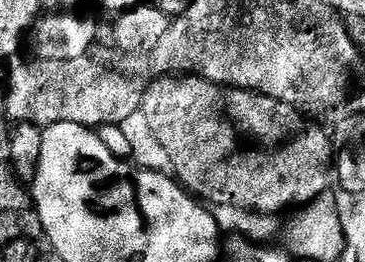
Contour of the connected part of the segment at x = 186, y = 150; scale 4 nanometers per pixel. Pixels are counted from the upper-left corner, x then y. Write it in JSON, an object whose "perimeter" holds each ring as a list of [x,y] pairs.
{"perimeter":[[[174,74],[166,75],[161,78],[152,80],[147,85],[144,93],[140,97],[140,112],[144,116],[150,132],[154,134],[156,142],[165,150],[168,165],[178,180],[179,184],[195,195],[198,199],[205,201],[213,206],[232,205],[240,209],[252,210],[264,216],[275,216],[277,212],[289,207],[306,206],[310,202],[320,197],[327,186],[327,176],[329,174],[329,162],[331,160],[331,142],[326,134],[315,126],[307,126],[306,117],[298,112],[293,106],[288,106],[284,102],[279,102],[271,97],[261,95],[251,90],[243,90],[231,86],[223,86],[221,84],[207,81],[196,75]]]}

